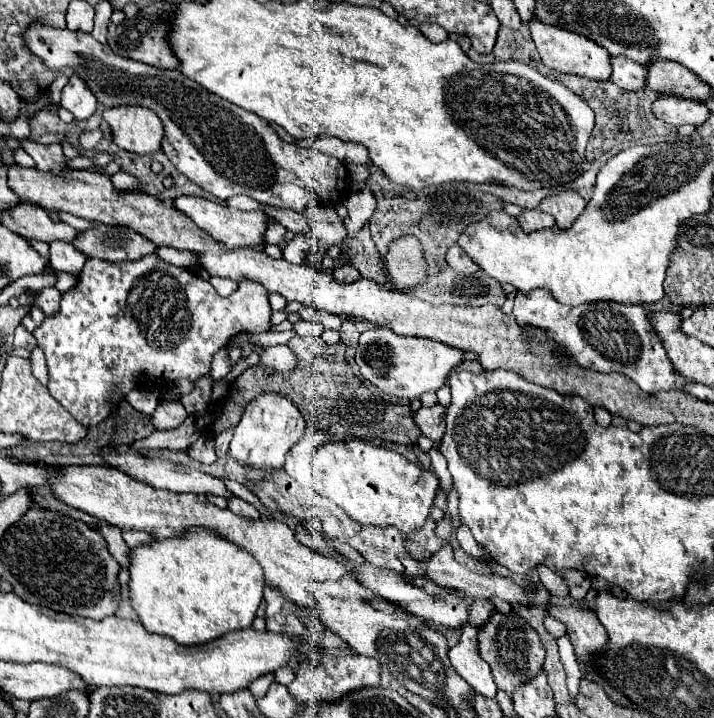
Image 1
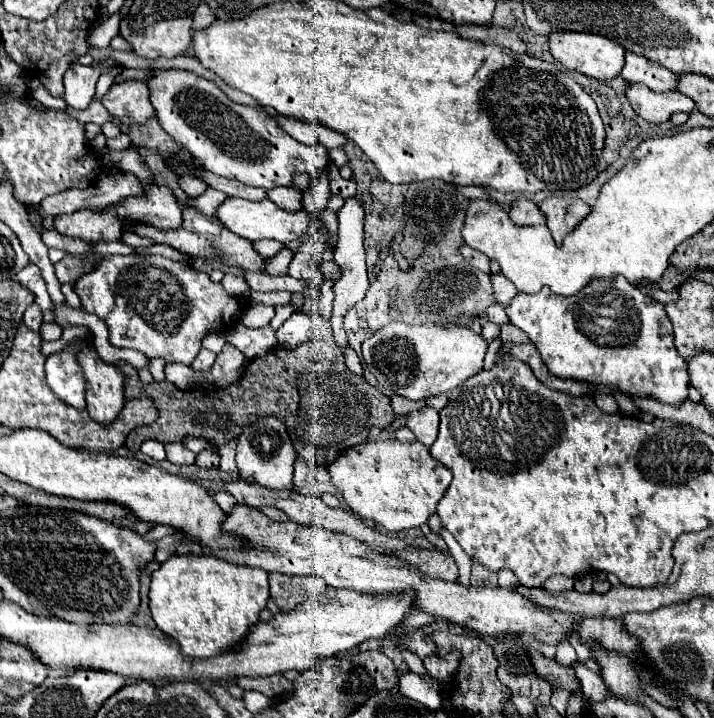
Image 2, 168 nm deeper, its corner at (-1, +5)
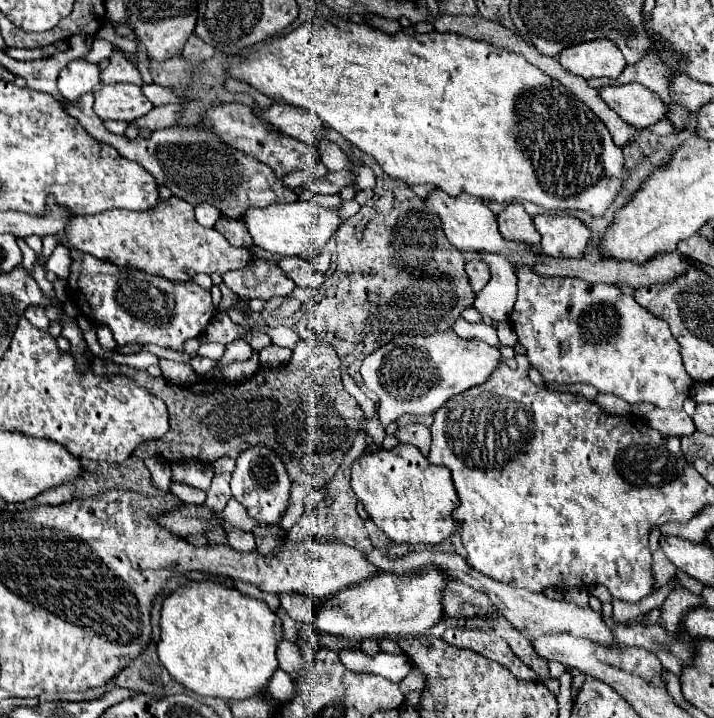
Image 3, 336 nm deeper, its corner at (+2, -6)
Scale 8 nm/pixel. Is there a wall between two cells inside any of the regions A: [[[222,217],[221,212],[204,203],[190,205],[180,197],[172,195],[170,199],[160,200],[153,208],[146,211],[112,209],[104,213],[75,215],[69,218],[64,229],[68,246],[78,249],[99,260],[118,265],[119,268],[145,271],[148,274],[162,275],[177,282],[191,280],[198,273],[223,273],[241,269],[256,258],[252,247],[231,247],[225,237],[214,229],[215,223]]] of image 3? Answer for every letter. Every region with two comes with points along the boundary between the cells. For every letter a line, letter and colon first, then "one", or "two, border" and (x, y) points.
A: two, border (194, 206), (194, 218), (203, 226), (213, 228)

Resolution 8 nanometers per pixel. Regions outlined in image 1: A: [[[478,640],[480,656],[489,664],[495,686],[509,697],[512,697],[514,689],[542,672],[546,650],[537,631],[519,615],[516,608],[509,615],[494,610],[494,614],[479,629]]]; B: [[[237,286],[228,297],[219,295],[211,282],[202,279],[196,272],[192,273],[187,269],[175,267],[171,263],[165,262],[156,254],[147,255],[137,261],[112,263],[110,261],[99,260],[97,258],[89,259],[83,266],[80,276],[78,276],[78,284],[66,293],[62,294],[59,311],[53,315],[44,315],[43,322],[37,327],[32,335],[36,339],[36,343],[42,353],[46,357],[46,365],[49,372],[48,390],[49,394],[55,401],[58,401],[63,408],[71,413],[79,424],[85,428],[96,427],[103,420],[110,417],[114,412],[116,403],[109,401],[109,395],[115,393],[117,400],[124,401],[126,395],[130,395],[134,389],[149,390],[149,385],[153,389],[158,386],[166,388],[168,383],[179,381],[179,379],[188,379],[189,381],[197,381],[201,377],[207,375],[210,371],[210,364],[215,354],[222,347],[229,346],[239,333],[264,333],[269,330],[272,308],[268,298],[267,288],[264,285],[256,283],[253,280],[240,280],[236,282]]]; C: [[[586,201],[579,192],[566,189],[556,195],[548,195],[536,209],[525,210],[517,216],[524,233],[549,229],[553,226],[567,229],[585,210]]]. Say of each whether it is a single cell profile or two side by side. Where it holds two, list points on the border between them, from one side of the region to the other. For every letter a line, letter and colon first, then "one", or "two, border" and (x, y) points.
A: one
B: one
C: two, border (538, 207), (544, 212), (548, 212), (556, 225)

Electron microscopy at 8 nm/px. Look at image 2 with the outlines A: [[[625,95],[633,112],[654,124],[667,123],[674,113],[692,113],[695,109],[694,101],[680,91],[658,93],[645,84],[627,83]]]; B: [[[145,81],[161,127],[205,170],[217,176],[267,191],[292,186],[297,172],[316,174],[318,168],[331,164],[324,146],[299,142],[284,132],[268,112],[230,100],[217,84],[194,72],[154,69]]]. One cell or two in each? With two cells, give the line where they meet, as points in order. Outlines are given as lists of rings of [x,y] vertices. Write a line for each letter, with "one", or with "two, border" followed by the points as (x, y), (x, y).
A: one
B: one

